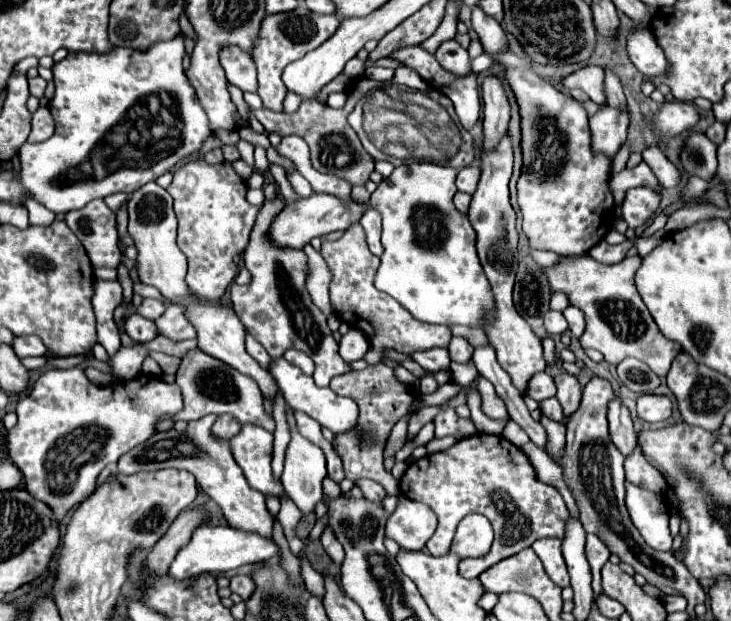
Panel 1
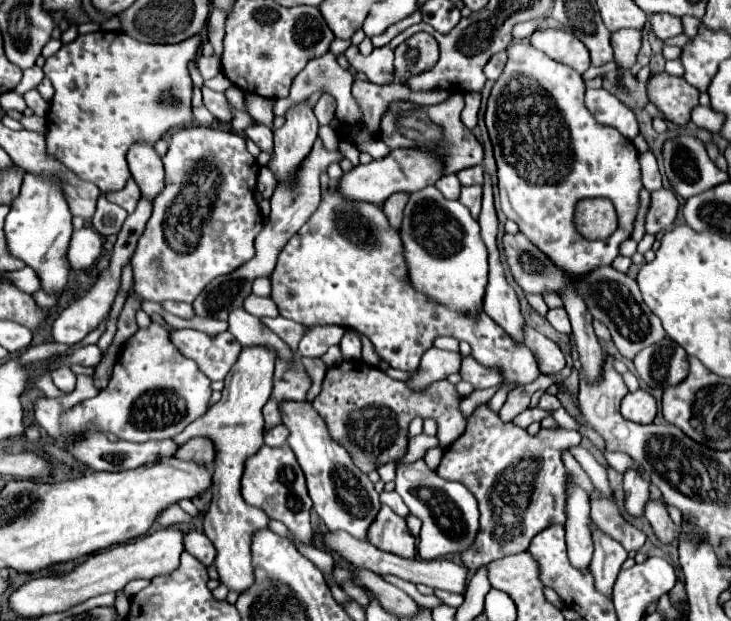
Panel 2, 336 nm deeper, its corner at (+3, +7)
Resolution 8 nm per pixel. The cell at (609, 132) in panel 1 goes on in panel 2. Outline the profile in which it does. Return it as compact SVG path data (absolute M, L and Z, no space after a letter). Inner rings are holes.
M619 30L611 34L611 46L615 50L615 62L619 72L627 72L635 66L637 52L641 48L641 32L639 30Z

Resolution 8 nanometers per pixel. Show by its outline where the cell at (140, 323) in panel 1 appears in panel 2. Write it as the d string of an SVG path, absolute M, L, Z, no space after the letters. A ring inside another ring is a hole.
M183 328L171 330L169 340L185 358L195 360L209 380L223 380L241 352L241 346L237 346L237 340L229 332L211 338L205 332Z

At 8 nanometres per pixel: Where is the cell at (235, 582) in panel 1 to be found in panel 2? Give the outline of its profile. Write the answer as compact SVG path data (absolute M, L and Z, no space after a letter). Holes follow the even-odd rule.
M187 532L185 550L207 568L215 562L215 546L209 542L209 538L205 538L203 532Z

